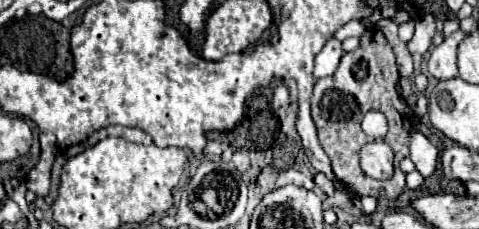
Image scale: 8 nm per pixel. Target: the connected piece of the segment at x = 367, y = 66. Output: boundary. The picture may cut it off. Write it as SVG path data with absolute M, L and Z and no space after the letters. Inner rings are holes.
M380 30L364 32L360 38L360 48L354 52L346 52L340 60L338 70L328 76L320 78L314 84L312 94L312 120L318 128L318 138L324 148L324 152L332 160L332 170L338 176L340 182L350 186L350 190L358 196L374 196L378 198L382 192L390 200L396 200L402 190L406 188L404 174L400 170L400 160L410 154L410 130L412 130L412 110L408 104L398 96L396 84L400 80L400 72L396 66L396 56L386 42L384 34ZM368 110L382 110L382 114L388 120L388 132L386 132L386 144L394 150L395 169L389 180L374 180L366 176L360 168L360 148L370 142L370 138L362 130L362 118Z

